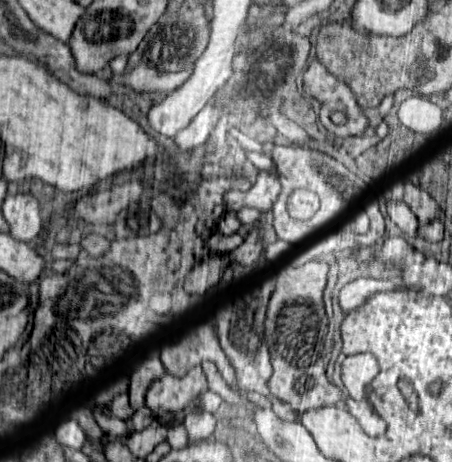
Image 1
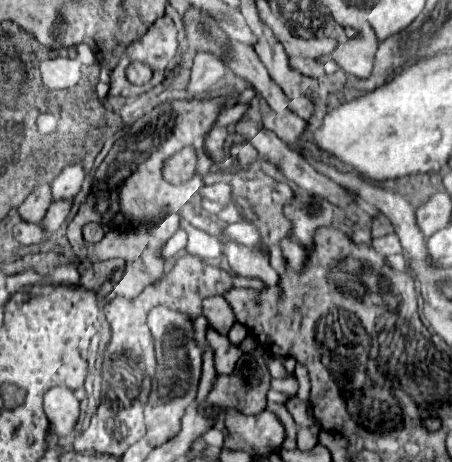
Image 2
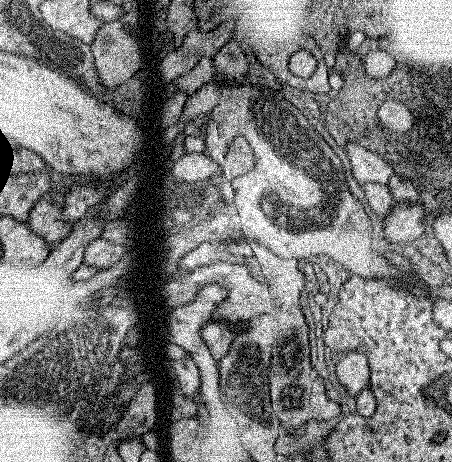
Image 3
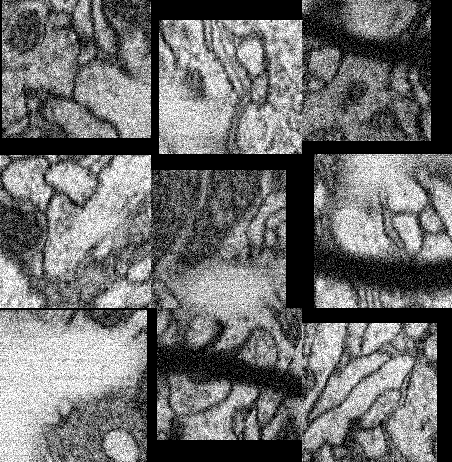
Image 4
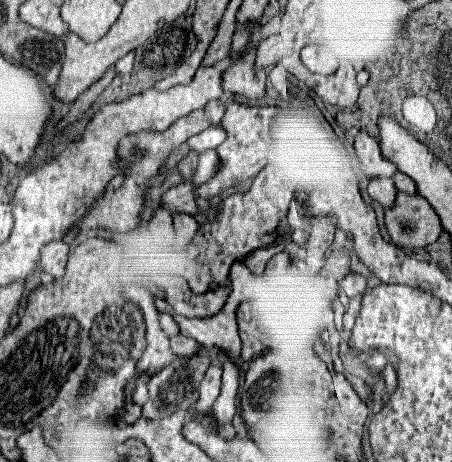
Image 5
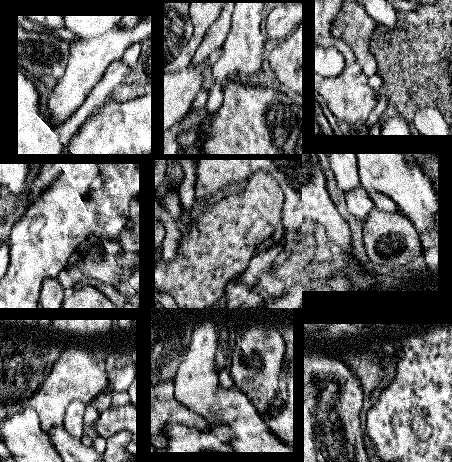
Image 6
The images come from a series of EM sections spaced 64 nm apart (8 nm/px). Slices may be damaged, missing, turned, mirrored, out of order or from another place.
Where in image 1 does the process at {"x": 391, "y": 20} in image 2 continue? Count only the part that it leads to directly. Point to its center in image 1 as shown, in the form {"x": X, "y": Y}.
{"x": 54, "y": 13}

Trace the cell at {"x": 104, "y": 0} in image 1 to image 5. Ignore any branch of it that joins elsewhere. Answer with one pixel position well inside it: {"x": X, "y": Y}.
{"x": 149, "y": 7}

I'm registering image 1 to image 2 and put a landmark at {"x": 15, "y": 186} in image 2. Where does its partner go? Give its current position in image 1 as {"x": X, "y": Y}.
{"x": 434, "y": 177}

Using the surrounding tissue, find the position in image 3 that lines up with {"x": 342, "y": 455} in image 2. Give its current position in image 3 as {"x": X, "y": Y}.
{"x": 129, "y": 461}

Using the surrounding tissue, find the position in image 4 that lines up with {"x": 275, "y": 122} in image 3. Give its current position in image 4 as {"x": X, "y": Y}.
{"x": 297, "y": 320}

